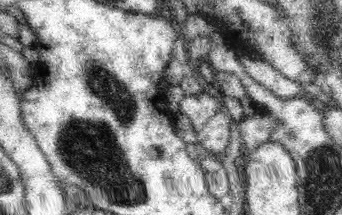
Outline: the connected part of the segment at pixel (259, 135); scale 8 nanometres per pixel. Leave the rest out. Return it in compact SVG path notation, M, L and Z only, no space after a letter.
M255 112L250 118L238 123L244 153L252 151L260 144L269 141L271 131L276 127L276 118L268 112Z

